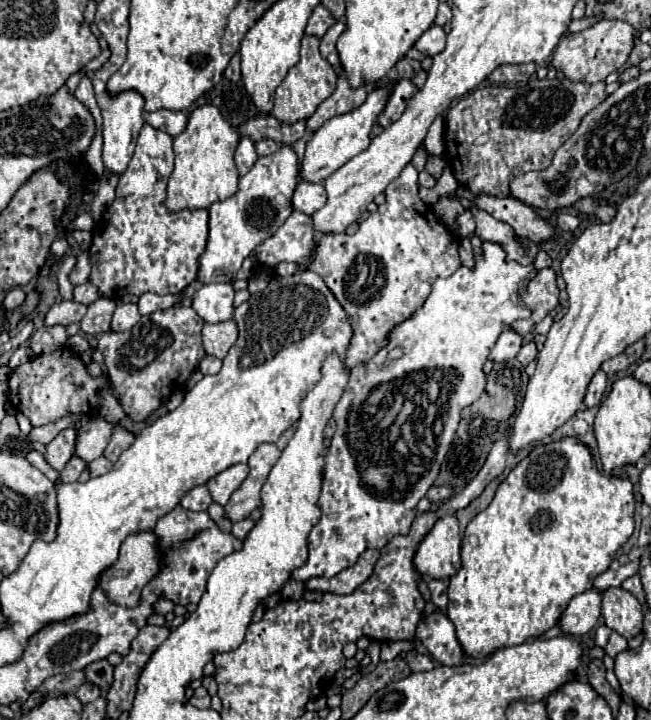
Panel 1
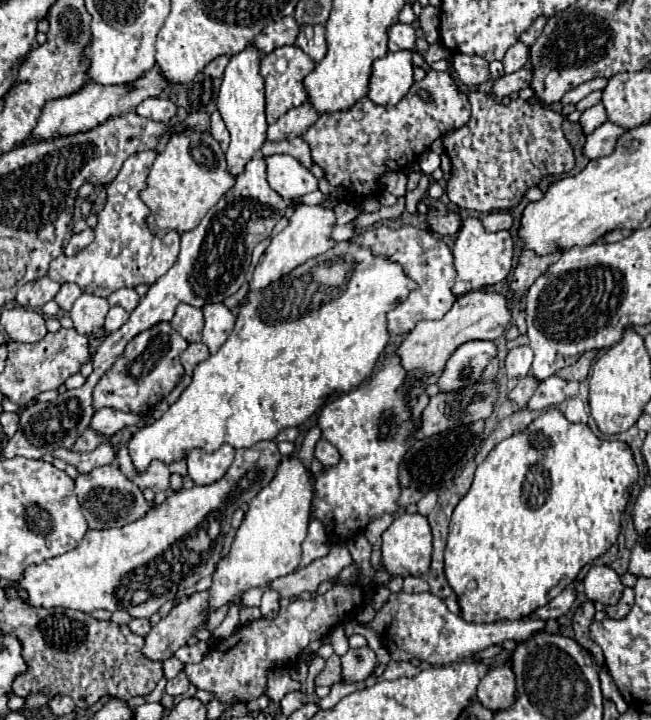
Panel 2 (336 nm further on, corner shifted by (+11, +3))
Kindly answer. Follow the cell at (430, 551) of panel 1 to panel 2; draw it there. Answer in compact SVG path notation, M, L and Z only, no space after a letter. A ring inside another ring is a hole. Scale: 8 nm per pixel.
M398 515L392 525L382 533L382 565L392 575L424 575L430 567L430 555L432 555L432 533L428 519L424 515Z

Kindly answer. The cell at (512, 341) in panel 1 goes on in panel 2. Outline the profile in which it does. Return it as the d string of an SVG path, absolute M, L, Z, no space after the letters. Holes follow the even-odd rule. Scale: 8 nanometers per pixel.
M492 341L462 343L448 359L436 385L444 393L470 387L480 381L480 375L492 357L496 357L496 347Z

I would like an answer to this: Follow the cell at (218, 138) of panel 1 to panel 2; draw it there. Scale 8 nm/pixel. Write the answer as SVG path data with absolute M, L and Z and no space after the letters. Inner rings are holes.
M196 131L192 135L172 133L166 149L154 159L144 191L140 191L140 199L150 209L146 219L148 229L156 237L164 237L168 231L176 231L180 235L192 231L208 209L214 207L218 199L232 187L234 177L226 171L224 151L208 131Z

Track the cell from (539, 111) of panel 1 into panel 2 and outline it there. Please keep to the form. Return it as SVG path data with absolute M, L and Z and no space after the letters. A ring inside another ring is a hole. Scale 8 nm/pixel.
M472 91L468 95L468 101L472 105L472 119L464 127L444 137L444 147L452 161L452 179L448 181L446 193L454 205L458 205L460 209L470 209L480 213L506 211L516 207L524 197L526 189L538 185L542 177L562 175L572 171L574 151L562 133L560 125L564 117L560 113L542 109L540 105L530 105L524 99L514 99L508 107L504 107L496 103L490 95L480 91Z

